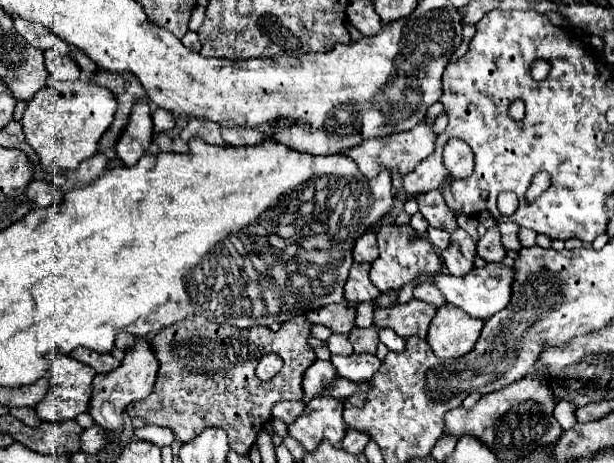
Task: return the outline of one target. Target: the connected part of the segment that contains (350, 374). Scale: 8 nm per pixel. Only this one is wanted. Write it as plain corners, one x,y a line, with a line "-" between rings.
351,354
351,356
331,356
331,364
337,370
337,376
351,382
369,380
381,366
381,360
375,354

